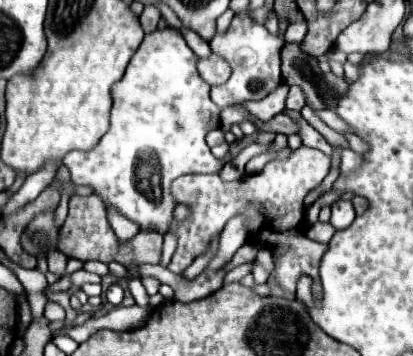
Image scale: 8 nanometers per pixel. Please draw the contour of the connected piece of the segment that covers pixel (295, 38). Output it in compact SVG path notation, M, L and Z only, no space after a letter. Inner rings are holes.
M288 25L288 29L284 31L284 43L300 43L306 31L306 25Z

